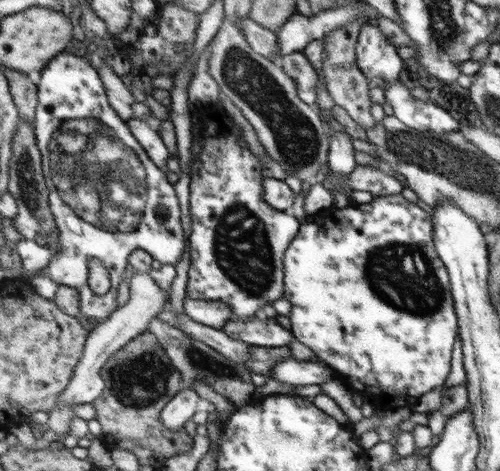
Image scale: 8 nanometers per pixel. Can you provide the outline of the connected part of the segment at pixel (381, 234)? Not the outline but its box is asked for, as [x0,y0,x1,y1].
[284,193,456,409]

